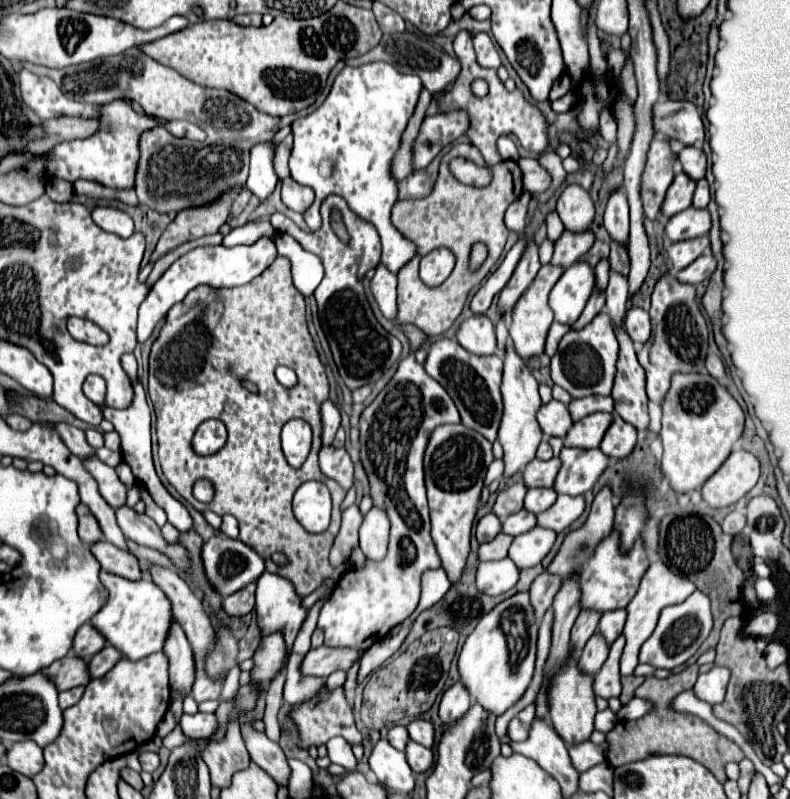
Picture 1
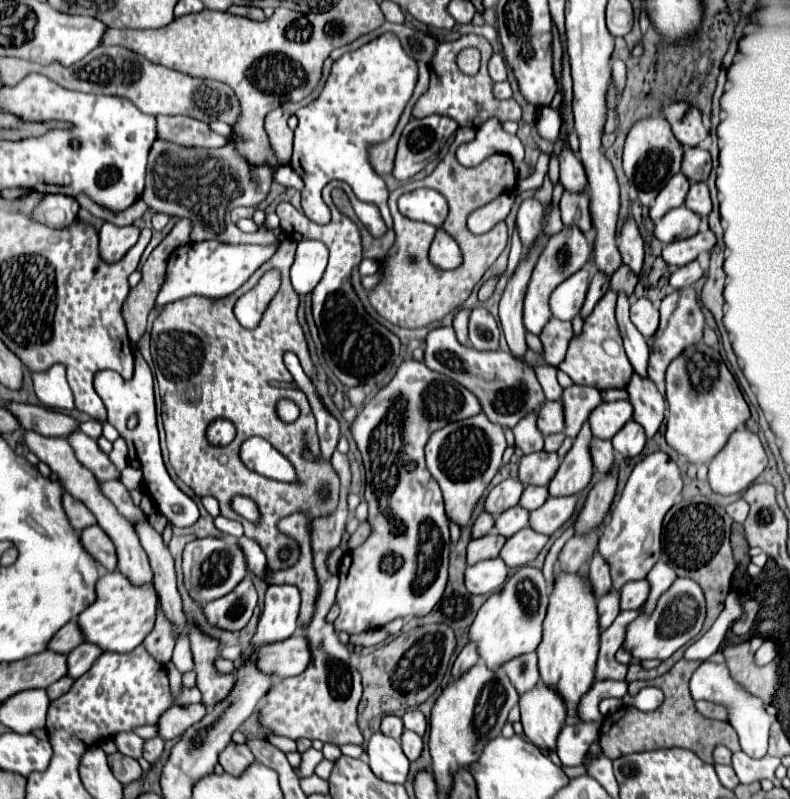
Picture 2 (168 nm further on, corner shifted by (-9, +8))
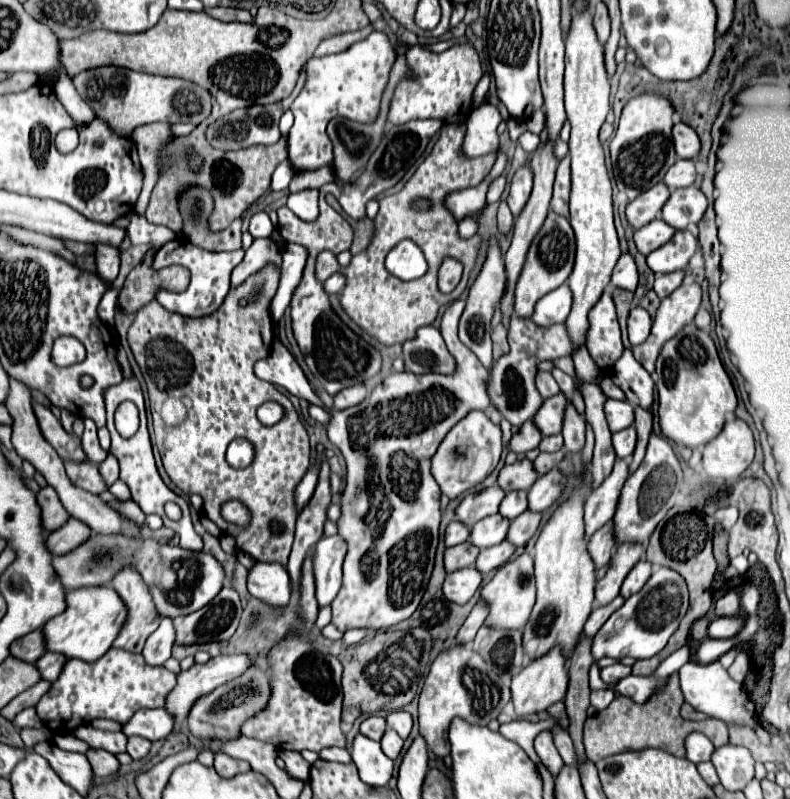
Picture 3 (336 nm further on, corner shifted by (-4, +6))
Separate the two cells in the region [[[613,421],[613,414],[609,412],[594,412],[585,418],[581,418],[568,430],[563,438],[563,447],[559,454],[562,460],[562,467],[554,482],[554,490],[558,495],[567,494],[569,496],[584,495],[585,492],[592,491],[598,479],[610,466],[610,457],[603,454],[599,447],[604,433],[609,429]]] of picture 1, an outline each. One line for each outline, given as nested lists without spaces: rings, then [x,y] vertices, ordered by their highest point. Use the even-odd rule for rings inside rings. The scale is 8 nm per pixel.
[[[594,412],[581,418],[563,438],[563,447],[591,449],[599,447],[604,433],[613,421],[609,412]]]
[[[562,447],[559,454],[562,467],[554,482],[558,495],[584,495],[592,491],[598,479],[610,466],[610,457],[600,447],[591,449]]]

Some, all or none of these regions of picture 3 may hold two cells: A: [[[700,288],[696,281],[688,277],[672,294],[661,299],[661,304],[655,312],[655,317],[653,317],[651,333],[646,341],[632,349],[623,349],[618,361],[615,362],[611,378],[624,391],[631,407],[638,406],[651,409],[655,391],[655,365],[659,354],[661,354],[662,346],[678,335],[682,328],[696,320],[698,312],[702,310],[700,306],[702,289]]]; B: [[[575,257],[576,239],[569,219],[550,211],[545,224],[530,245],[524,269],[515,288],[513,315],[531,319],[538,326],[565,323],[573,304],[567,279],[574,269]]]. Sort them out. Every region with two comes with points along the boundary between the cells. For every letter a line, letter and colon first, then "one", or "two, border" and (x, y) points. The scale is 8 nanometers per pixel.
A: two, border (632, 348), (635, 359), (653, 376)
B: two, border (566, 283), (564, 282), (546, 293), (535, 304), (531, 318)

